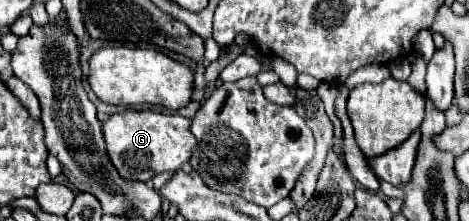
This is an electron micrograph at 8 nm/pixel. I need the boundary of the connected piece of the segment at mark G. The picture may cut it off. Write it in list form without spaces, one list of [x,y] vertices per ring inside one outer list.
[[[124,110],[112,114],[102,124],[106,152],[118,174],[136,182],[150,182],[156,174],[176,172],[190,160],[196,138],[190,132],[190,120],[178,114],[162,114],[154,110]]]

